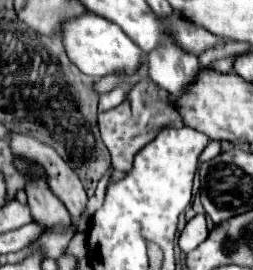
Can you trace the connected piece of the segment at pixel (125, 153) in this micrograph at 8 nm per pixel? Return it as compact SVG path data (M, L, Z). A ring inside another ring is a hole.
M144 78L130 90L130 94L126 96L126 100L120 106L116 106L108 112L102 112L98 116L102 140L112 154L112 168L114 170L128 172L132 168L132 160L134 160L136 152L140 152L146 144L150 144L150 140L154 140L154 136L162 128L174 126L174 118L180 118L178 112L166 102L166 98L164 98L166 94L168 92L158 88L150 78Z

